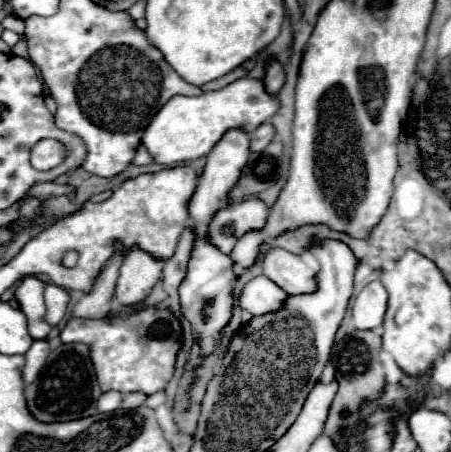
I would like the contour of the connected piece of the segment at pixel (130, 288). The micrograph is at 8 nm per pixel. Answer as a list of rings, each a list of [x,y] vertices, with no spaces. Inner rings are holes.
[[[132,249],[120,267],[120,277],[116,285],[116,299],[124,307],[140,305],[160,281],[164,261],[150,257],[140,249]]]

